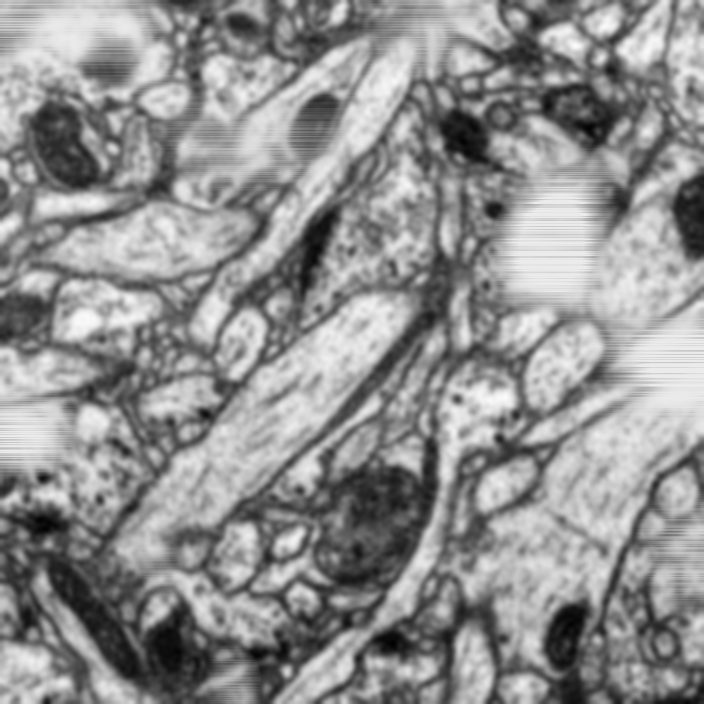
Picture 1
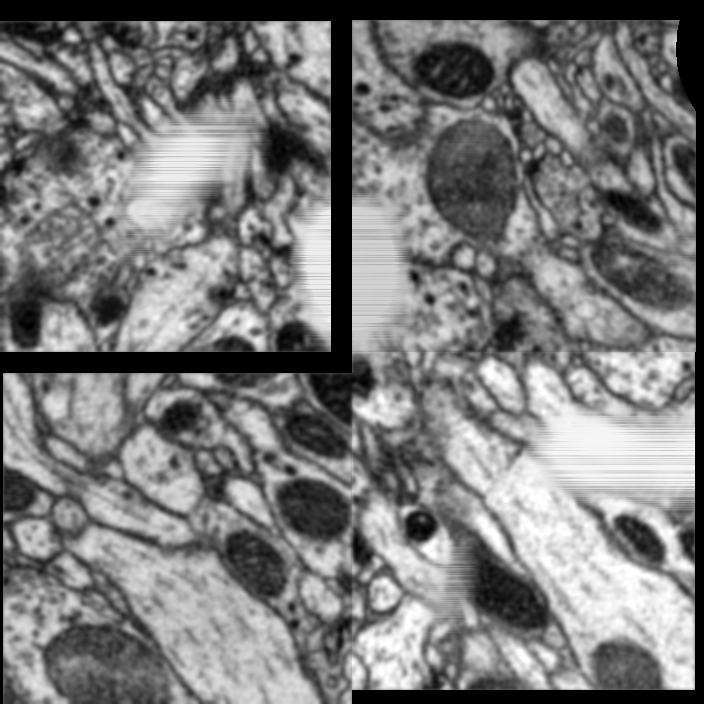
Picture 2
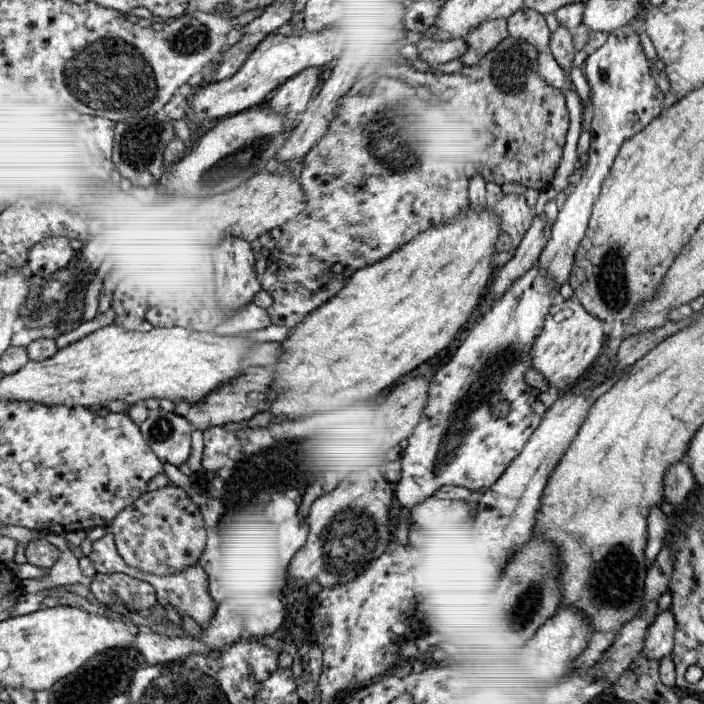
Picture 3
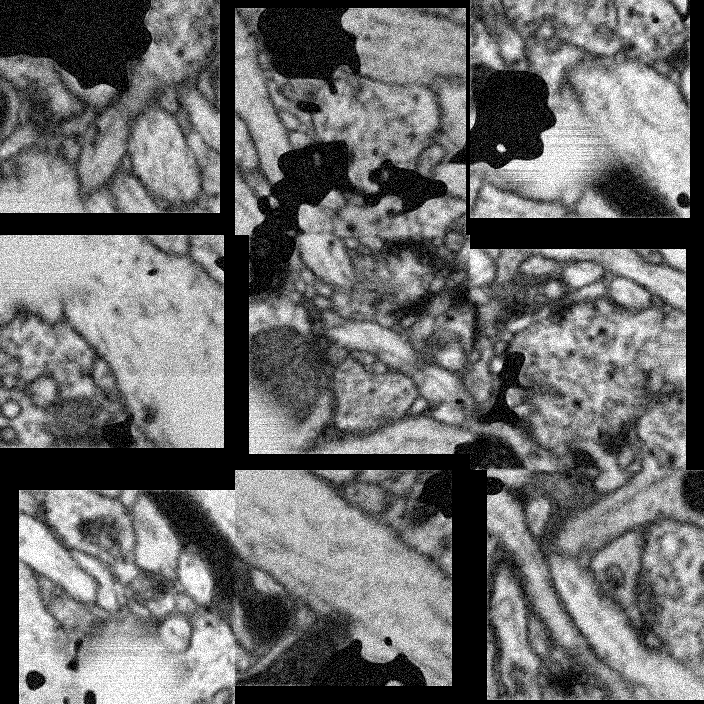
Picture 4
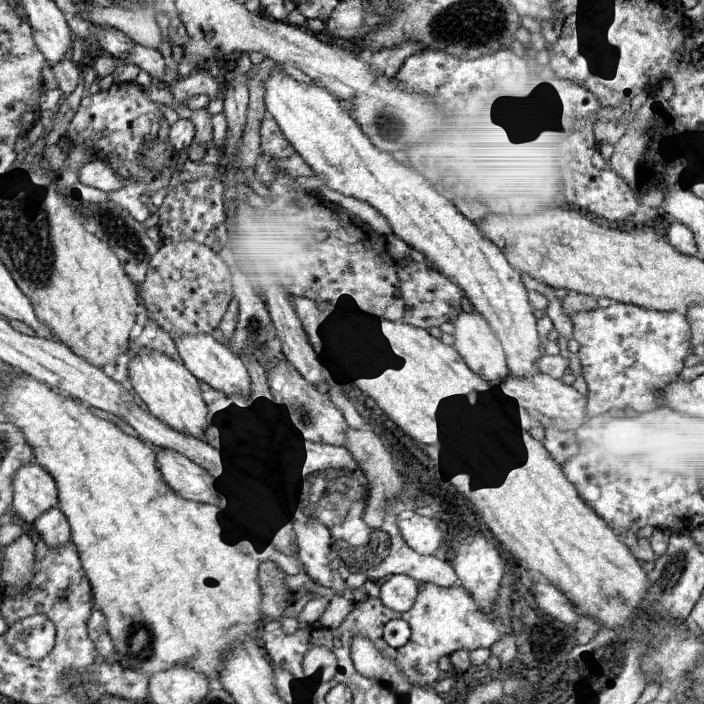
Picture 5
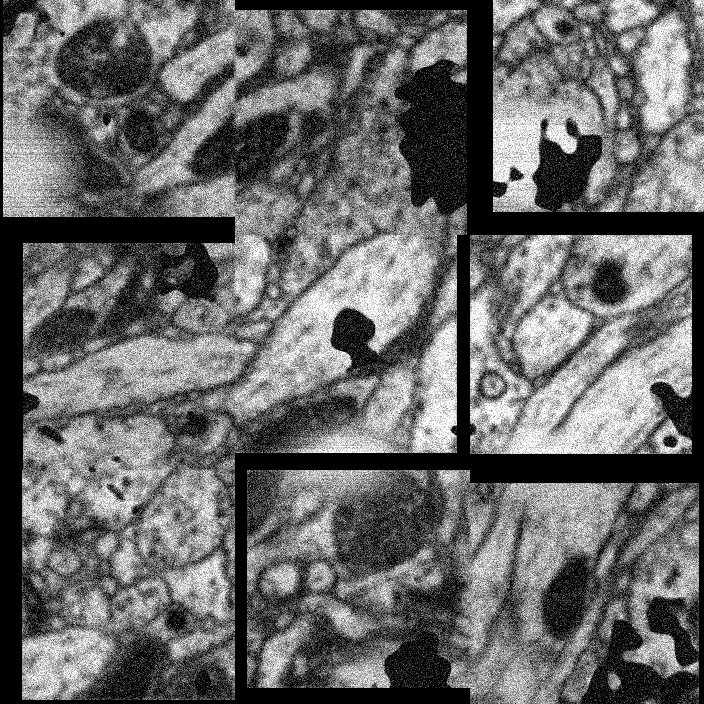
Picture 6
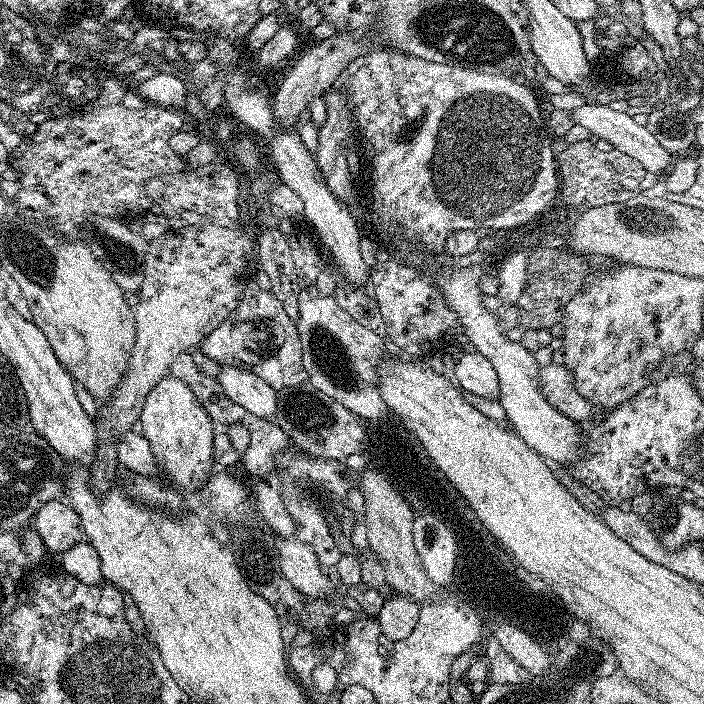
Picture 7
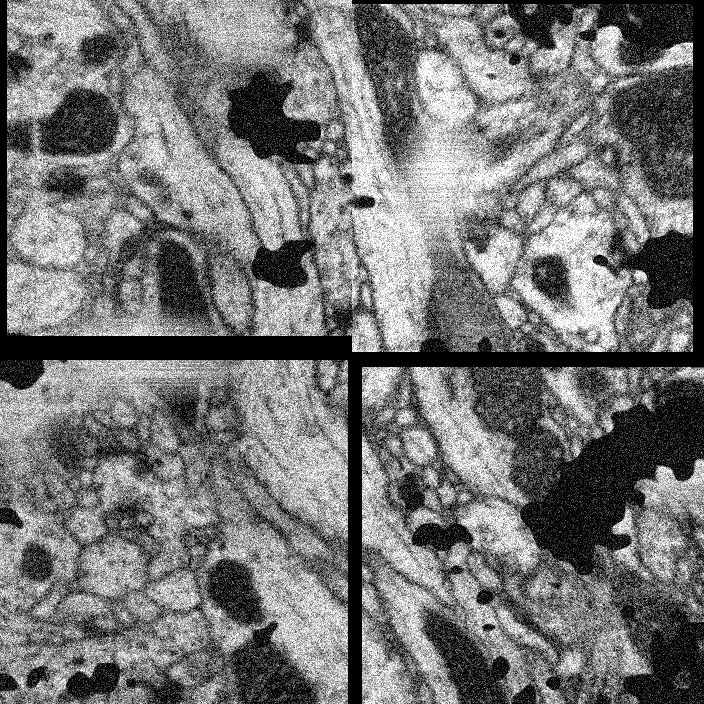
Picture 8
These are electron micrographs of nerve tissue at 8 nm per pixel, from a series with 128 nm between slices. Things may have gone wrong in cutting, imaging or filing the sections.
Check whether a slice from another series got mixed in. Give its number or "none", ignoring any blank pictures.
8

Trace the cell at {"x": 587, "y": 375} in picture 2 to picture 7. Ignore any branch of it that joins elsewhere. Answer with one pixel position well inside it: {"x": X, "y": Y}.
{"x": 558, "y": 385}

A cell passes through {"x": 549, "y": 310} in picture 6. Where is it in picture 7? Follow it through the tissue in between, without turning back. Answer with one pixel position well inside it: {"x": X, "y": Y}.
{"x": 182, "y": 441}

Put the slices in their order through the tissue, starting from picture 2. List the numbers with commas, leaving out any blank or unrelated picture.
2, 7, 4, 5, 1, 6, 3

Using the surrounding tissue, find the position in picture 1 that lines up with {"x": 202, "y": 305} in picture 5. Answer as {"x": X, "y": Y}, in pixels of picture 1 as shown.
{"x": 503, "y": 291}

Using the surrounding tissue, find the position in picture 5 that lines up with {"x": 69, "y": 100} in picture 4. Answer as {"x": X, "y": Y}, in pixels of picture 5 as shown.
{"x": 81, "y": 377}

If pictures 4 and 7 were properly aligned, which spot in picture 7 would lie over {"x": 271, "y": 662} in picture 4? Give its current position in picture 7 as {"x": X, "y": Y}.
{"x": 550, "y": 668}

